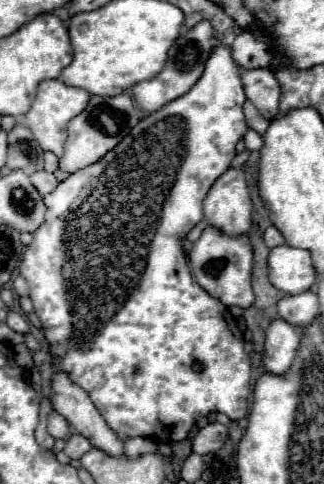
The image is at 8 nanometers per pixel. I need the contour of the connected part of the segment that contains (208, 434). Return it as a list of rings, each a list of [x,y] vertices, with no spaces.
[[[211,422],[205,428],[201,428],[193,438],[193,452],[201,456],[209,452],[217,452],[223,446],[225,438],[227,438],[227,426],[219,422]]]

